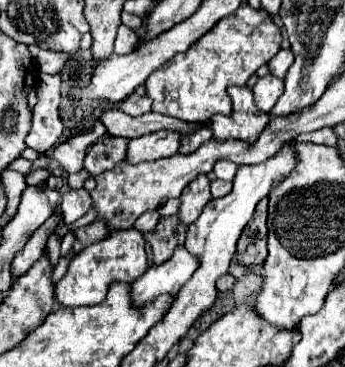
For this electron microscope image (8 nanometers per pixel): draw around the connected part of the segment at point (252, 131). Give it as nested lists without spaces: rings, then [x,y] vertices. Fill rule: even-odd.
[[[234,86],[228,90],[232,98],[232,114],[230,116],[214,116],[212,118],[212,132],[216,140],[244,140],[254,142],[258,134],[266,128],[270,114],[256,108],[252,90],[248,86]]]

